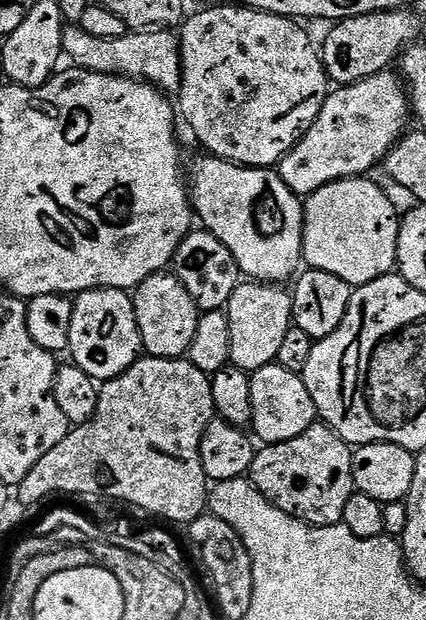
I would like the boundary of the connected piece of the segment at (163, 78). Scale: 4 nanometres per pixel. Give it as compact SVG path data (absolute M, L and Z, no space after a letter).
M67 24L63 33L63 51L65 58L69 58L73 62L71 64L79 70L125 75L149 82L166 93L177 92L181 85L179 38L166 29L133 32L122 38L104 39L91 36L79 24Z

